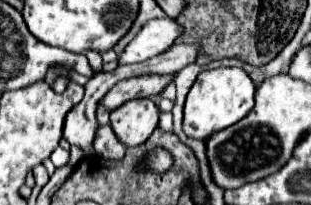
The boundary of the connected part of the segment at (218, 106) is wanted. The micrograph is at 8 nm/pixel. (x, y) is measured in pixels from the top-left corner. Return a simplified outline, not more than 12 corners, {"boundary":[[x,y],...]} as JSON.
{"boundary":[[240,67],[202,71],[186,97],[184,133],[206,141],[254,107]]}

